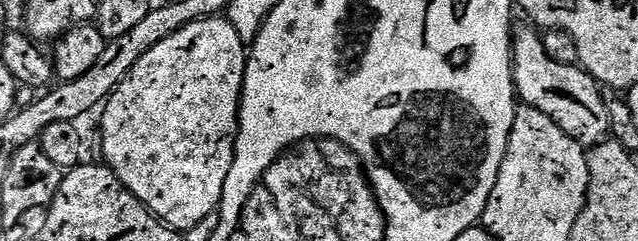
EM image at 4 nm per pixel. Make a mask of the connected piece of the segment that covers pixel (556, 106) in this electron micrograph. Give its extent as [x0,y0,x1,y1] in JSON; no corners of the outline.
[511,29,611,148]

